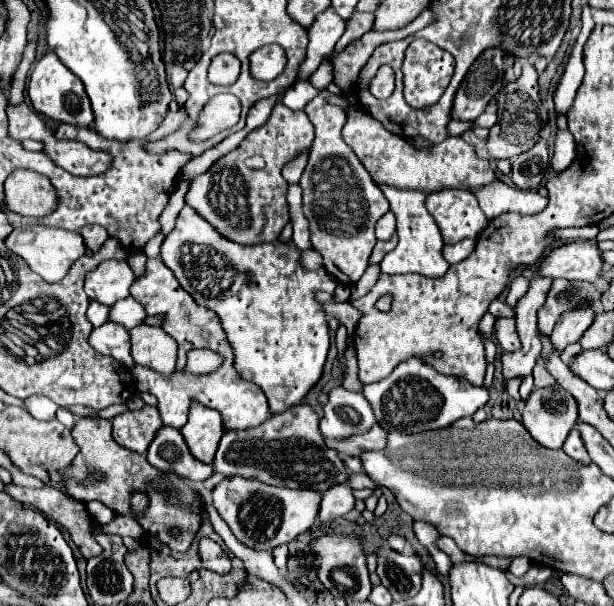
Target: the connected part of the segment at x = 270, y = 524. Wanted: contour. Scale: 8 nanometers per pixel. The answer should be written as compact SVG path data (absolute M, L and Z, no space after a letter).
M232 476L212 490L212 500L222 520L242 544L256 550L272 550L280 544L288 544L314 524L322 494L316 490L278 488L258 480Z

